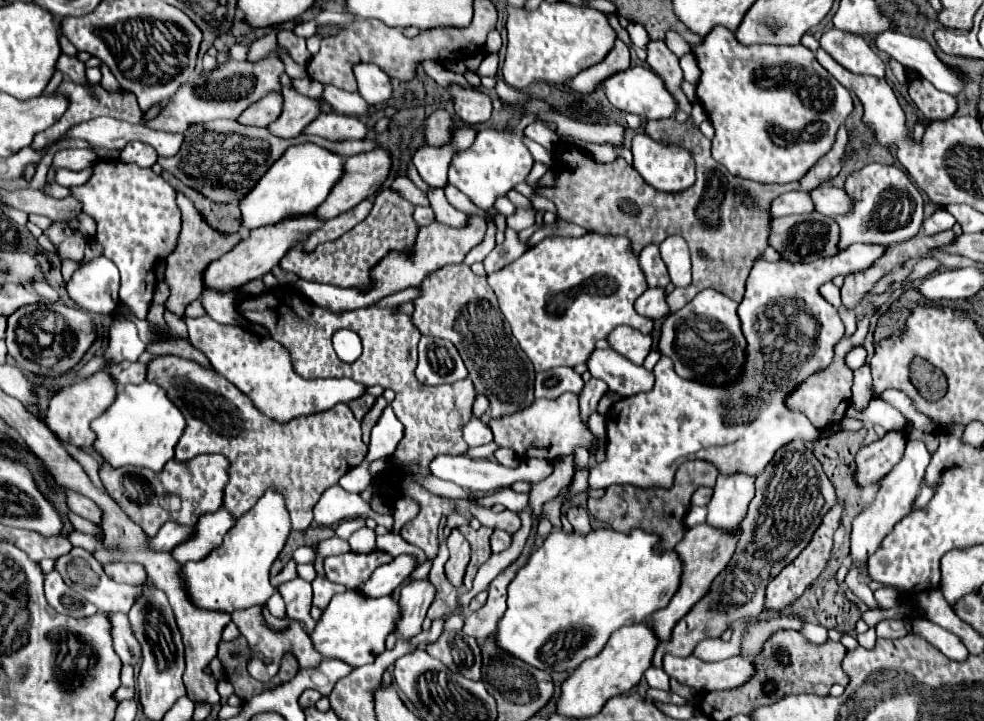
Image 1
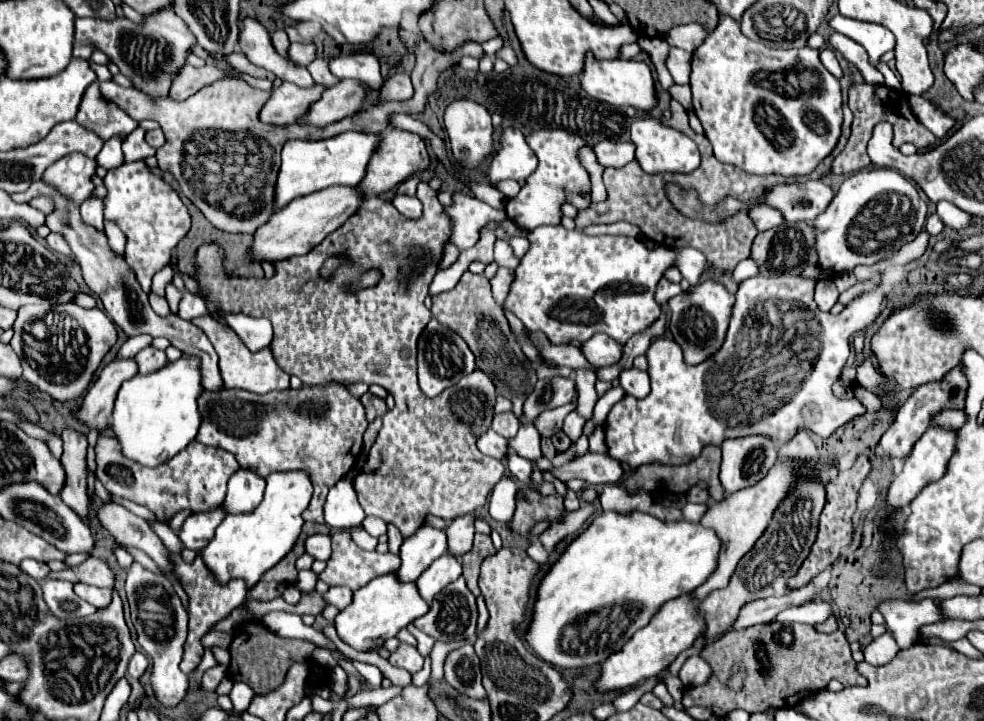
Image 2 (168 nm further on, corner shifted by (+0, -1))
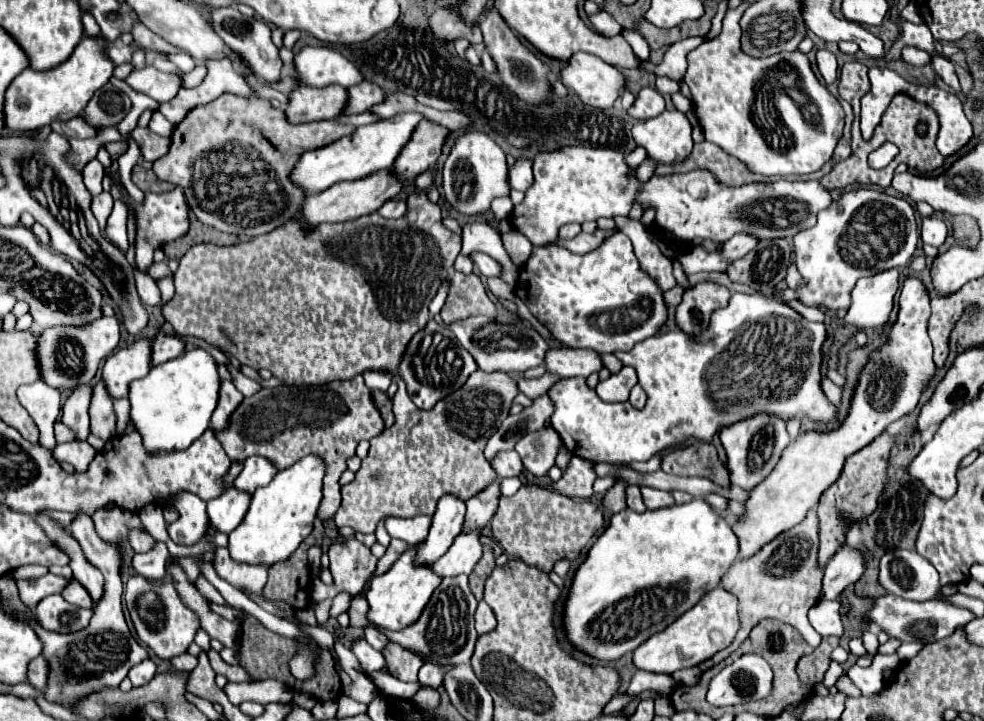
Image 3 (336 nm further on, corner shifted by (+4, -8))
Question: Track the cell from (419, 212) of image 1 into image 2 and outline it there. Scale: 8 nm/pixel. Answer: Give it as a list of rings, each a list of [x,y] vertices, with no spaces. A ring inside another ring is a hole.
[[[397,194],[393,198],[393,206],[405,216],[405,218],[419,218],[421,216],[421,202],[415,196]]]

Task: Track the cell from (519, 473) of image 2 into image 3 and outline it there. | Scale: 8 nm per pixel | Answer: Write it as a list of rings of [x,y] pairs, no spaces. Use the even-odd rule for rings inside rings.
[[[573,457],[571,459],[571,467],[567,469],[567,473],[557,481],[557,483],[551,483],[551,481],[543,481],[543,483],[537,483],[545,489],[553,489],[553,491],[559,491],[567,497],[579,497],[579,499],[589,499],[593,495],[593,481],[595,481],[595,473],[591,471],[591,461],[587,459],[581,459],[581,457]]]

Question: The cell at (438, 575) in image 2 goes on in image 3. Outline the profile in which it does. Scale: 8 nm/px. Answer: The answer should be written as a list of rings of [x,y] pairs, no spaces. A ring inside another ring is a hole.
[[[476,529],[468,533],[461,533],[453,547],[433,563],[433,573],[437,573],[441,579],[455,577],[459,573],[471,573],[475,563],[478,563],[483,554],[480,536],[482,529]]]

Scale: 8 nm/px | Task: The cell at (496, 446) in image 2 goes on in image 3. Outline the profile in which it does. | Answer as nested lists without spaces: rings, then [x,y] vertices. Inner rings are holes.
[[[515,449],[495,453],[495,457],[491,459],[491,467],[497,471],[499,477],[515,477],[523,471],[523,463],[521,463]]]

